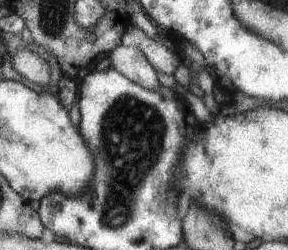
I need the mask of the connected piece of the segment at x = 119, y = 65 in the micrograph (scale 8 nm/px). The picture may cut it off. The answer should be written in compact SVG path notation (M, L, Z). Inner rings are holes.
M119 45L115 47L108 57L111 65L130 81L156 91L161 87L158 82L158 73L146 59L144 52L136 46Z

